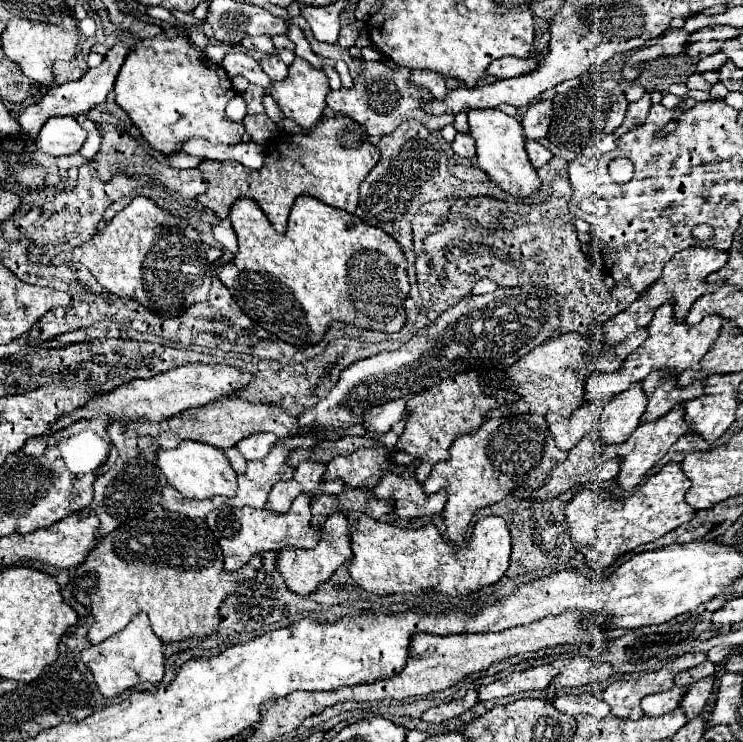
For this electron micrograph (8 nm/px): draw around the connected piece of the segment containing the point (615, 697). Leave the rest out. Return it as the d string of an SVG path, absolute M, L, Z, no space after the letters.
M688 656L676 658L674 662L666 664L658 672L648 672L640 674L630 680L616 680L604 690L604 700L610 704L612 714L618 718L628 718L628 720L640 720L644 716L640 702L644 696L666 692L674 686L674 676L688 668Z

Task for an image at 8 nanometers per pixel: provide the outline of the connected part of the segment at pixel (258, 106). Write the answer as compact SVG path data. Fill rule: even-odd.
M250 84L248 90L242 94L246 104L248 104L248 114L262 114L264 106L262 106L262 96L264 96L264 88Z

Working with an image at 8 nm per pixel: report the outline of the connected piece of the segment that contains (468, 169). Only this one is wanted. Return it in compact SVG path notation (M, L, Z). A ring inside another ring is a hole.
M454 166L454 172L452 172L456 178L460 180L470 180L470 182L484 182L488 180L488 176L480 170L480 168L472 168L472 166Z

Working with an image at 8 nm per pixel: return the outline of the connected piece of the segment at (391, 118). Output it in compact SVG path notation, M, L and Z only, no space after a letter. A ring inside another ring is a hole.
M364 62L362 74L354 80L354 86L350 90L340 88L336 92L330 92L326 98L328 108L334 114L340 116L348 116L354 122L362 124L370 136L386 136L392 134L402 122L408 120L418 120L420 124L424 124L430 132L436 132L440 128L444 128L446 124L454 122L454 116L432 116L432 122L428 122L428 114L420 108L420 98L428 98L430 100L430 92L422 86L412 86L406 78L410 76L408 68L400 68L396 72L392 72L384 62Z

